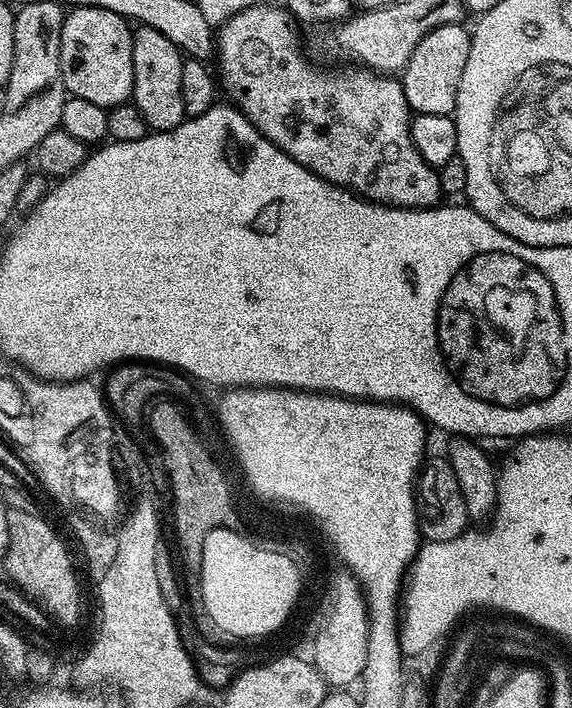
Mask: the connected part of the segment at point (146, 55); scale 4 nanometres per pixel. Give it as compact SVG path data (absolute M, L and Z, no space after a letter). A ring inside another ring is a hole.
M137 27L132 34L132 61L134 62L134 86L131 103L146 118L152 132L169 132L184 123L182 106L182 66L185 57L182 49L166 34L158 34L153 28Z

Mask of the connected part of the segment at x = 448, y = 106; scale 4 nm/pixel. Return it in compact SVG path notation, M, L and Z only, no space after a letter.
M463 23L438 26L414 46L408 63L403 65L402 83L409 109L416 114L442 114L452 116L458 102L458 85L462 83L462 70L470 58L472 33Z

